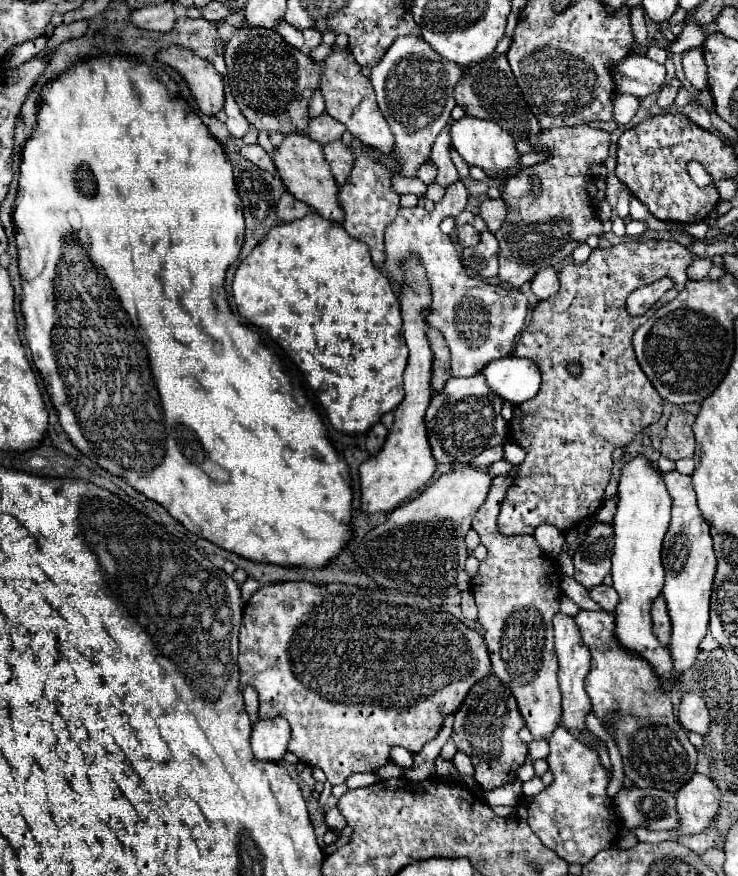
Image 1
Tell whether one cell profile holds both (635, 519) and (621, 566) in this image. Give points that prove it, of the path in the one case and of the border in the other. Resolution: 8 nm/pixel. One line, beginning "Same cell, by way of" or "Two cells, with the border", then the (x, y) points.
Same cell, by way of (623, 542)

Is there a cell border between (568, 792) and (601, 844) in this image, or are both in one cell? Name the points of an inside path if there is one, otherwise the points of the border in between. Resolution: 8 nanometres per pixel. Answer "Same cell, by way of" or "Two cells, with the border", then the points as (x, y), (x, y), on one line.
Same cell, by way of (594, 812)

